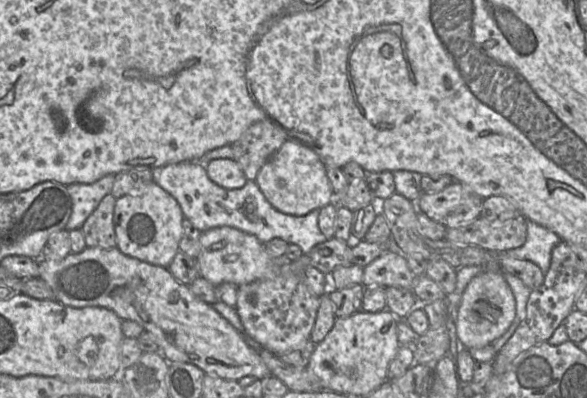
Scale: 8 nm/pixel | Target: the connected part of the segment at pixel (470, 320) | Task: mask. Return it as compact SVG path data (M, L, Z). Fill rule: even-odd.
M486 271L473 277L465 288L458 307L456 334L466 349L492 344L509 328L516 315L513 292L499 271Z

